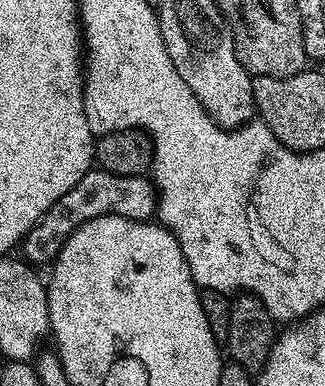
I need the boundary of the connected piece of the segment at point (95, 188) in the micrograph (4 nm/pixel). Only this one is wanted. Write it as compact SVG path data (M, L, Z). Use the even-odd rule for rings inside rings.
M92 167L72 187L72 191L64 191L52 207L31 227L21 242L21 256L35 266L53 262L62 245L74 230L79 229L86 221L94 217L130 217L133 221L149 221L155 216L158 208L158 195L153 180L149 176L120 175L110 173L101 167ZM35 261L35 262L34 262ZM38 264L38 265L37 265Z

